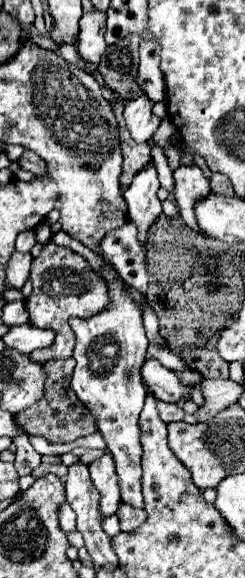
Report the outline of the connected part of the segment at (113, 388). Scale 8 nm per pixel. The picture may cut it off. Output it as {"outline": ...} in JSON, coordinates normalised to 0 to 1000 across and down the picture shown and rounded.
{"outline":[[[441,453],[433,467],[408,478],[433,481],[441,505],[457,509],[457,529],[359,554],[294,550],[294,571],[310,578],[310,637],[294,651],[294,675],[384,720],[392,740],[424,754],[441,782],[465,789],[498,869],[531,872],[539,879],[588,879],[563,720],[596,689],[571,637],[596,626],[604,585],[580,564],[571,529],[514,509],[490,478],[457,460],[441,460]]]}

